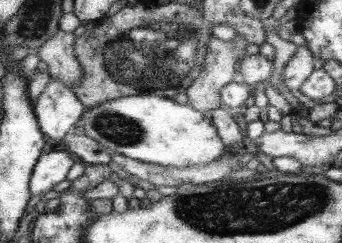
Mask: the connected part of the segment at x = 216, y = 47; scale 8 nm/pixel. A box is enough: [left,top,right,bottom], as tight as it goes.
[185,34,247,119]

